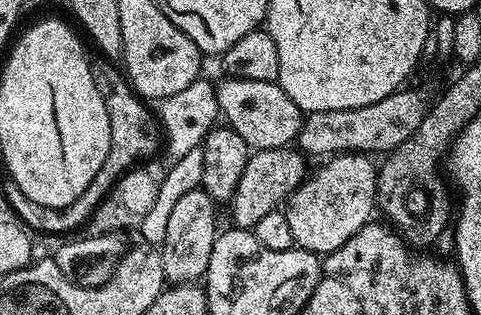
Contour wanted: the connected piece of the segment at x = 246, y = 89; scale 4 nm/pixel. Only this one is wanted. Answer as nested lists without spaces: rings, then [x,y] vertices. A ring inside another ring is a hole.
[[[224,79],[224,83],[220,83],[218,85],[217,89],[217,104],[218,109],[220,110],[220,113],[222,114],[222,117],[225,119],[227,118],[228,127],[230,129],[233,129],[237,135],[241,136],[244,140],[244,142],[250,146],[250,149],[253,150],[275,150],[275,149],[284,149],[285,147],[288,147],[289,145],[292,145],[299,137],[299,134],[301,132],[301,129],[303,127],[304,123],[304,117],[303,112],[300,110],[300,108],[295,104],[293,100],[285,92],[283,92],[280,85],[278,85],[276,82],[267,82],[267,81],[243,81],[241,79]]]

